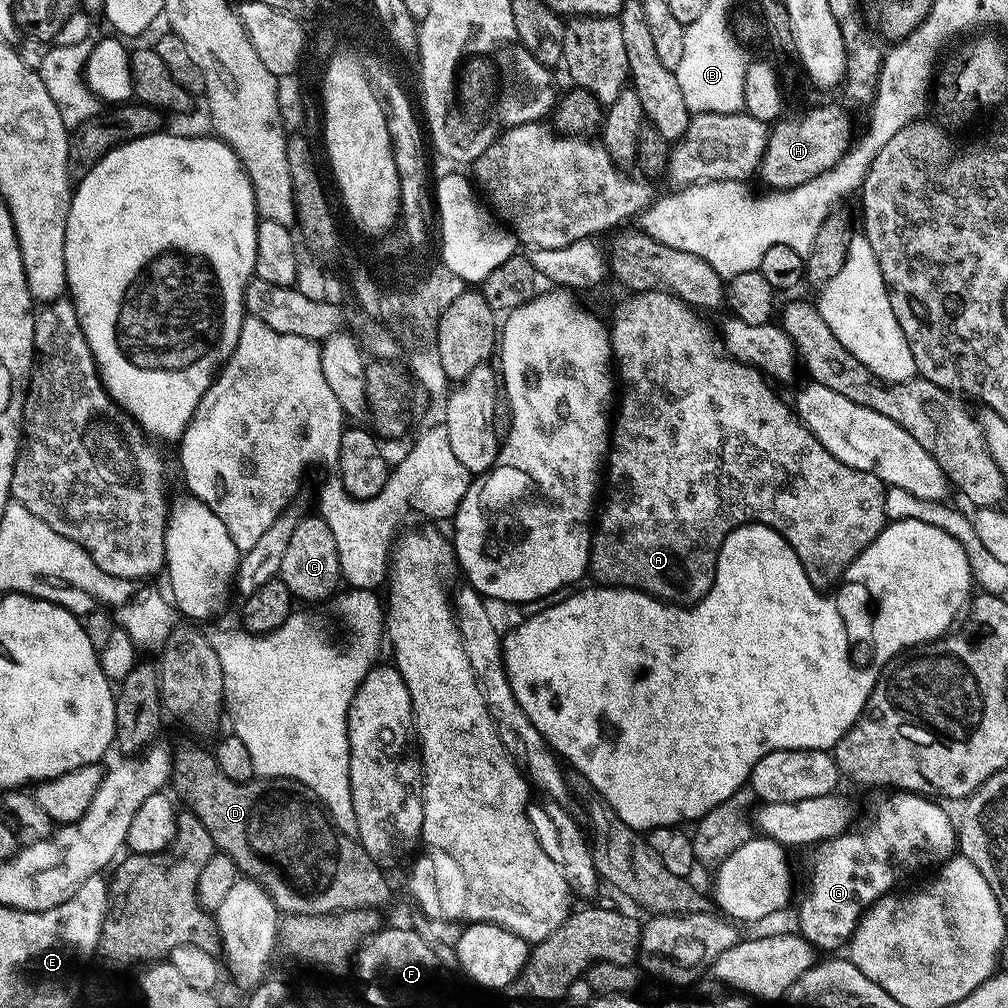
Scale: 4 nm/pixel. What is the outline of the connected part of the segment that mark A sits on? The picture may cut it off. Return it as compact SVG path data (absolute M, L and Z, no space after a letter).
M663 290L651 292L632 292L616 308L616 313L610 320L610 339L615 367L620 367L620 380L624 389L619 389L620 413L615 413L614 423L610 428L610 447L606 457L606 488L608 484L608 509L599 513L592 533L592 553L588 559L588 572L595 583L613 588L633 588L639 592L650 594L668 604L683 604L685 606L698 603L710 590L716 577L716 559L724 539L735 528L744 524L758 523L770 526L786 538L788 545L798 554L802 566L806 570L806 578L815 588L828 590L847 573L848 567L878 538L884 529L886 517L884 514L884 493L886 485L874 474L854 470L834 458L809 428L800 421L795 411L767 384L765 373L750 364L733 360L727 355L715 352L718 340L712 337L710 329L704 325L703 315L697 314L678 296Z

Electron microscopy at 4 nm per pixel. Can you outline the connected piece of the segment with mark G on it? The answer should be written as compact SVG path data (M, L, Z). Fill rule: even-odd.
M888 794L885 800L880 800L872 808L872 817L865 822L861 828L856 828L853 830L846 830L841 836L836 836L833 840L823 840L820 844L815 845L811 849L812 857L808 860L808 885L804 888L804 897L800 900L800 905L796 908L796 924L800 929L798 929L799 935L804 941L812 945L813 948L819 950L824 954L832 954L836 947L843 945L845 942L851 940L854 930L858 926L861 916L864 915L865 910L873 904L876 900L881 900L883 896L889 895L900 883L903 882L907 876L912 876L915 872L920 872L923 868L935 869L937 866L944 863L945 860L951 860L954 853L958 848L958 828L952 820L948 817L948 812L943 803L937 802L935 799L929 798L927 796L922 796L919 794Z

